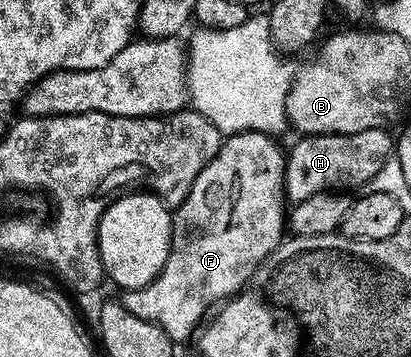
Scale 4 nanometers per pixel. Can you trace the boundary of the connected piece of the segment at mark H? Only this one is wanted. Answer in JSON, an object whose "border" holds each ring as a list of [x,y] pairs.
{"border":[[[366,128],[362,132],[354,132],[353,134],[306,134],[297,137],[296,143],[292,146],[292,151],[289,149],[286,154],[286,161],[284,163],[284,197],[289,203],[295,204],[304,201],[314,196],[315,193],[322,193],[324,191],[351,191],[351,186],[360,186],[360,188],[367,187],[369,180],[378,173],[378,168],[382,168],[382,164],[386,164],[388,158],[393,157],[394,154],[394,138],[392,138],[387,129],[379,130],[378,128]]]}

